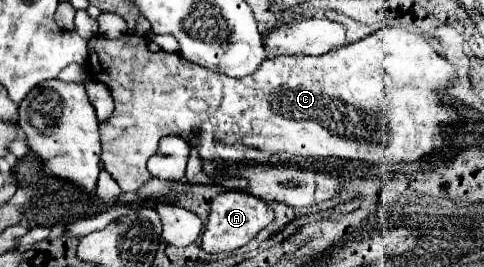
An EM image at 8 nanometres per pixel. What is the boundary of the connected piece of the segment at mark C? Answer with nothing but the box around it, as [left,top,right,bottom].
[64,27,462,237]

